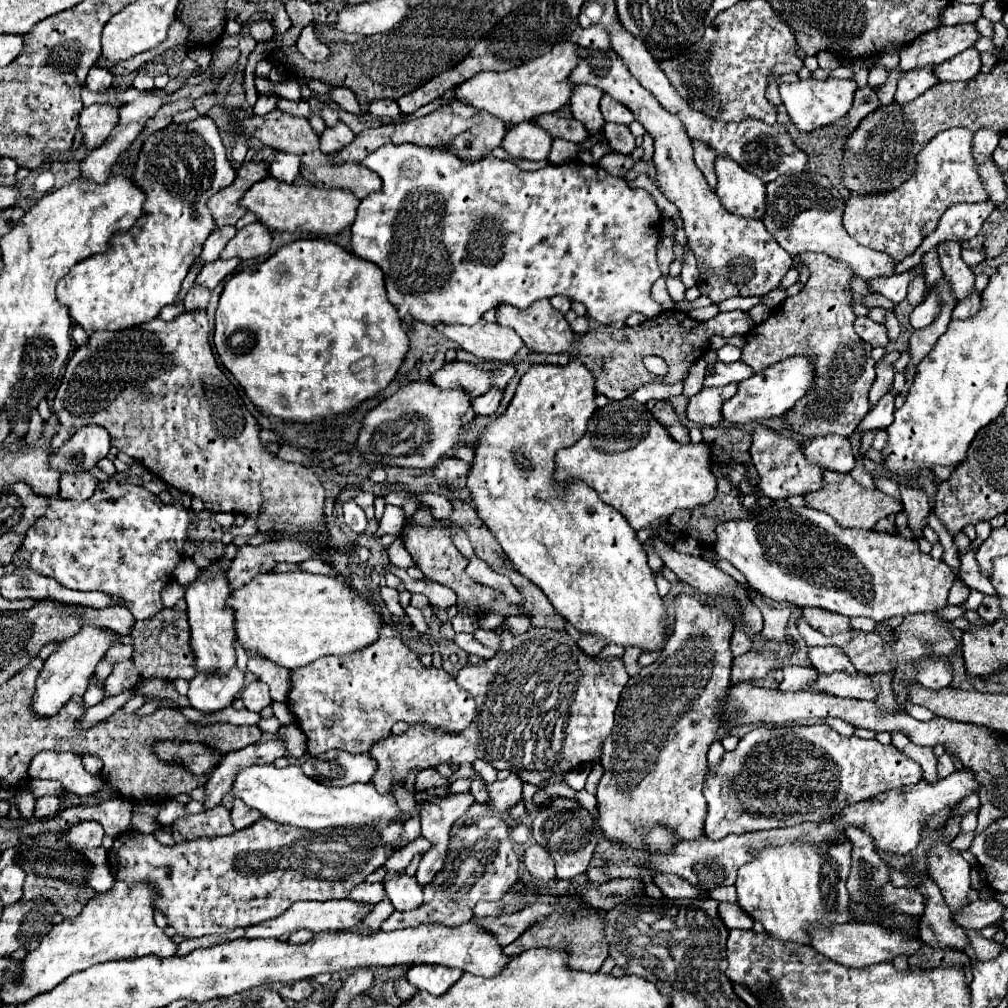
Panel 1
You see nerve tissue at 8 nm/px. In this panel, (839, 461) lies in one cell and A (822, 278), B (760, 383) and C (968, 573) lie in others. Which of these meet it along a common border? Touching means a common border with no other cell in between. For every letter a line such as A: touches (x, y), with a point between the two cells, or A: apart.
A: touches (828, 434)
B: apart
C: apart

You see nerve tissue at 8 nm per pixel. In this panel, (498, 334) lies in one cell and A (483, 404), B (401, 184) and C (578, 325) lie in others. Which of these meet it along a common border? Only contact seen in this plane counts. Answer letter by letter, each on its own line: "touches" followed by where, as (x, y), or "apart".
A: apart
B: touches (458, 323)
C: apart

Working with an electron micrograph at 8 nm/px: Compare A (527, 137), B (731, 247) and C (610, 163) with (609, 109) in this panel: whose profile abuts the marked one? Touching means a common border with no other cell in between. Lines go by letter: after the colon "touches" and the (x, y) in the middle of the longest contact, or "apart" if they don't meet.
A: apart
B: touches (621, 103)
C: apart

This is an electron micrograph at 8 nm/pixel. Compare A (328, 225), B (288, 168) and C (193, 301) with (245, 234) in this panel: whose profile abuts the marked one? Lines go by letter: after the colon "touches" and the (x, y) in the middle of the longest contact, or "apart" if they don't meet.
A: touches (264, 225)
B: apart
C: apart

